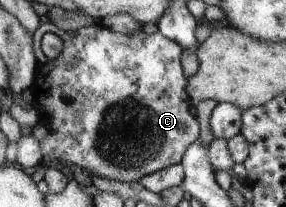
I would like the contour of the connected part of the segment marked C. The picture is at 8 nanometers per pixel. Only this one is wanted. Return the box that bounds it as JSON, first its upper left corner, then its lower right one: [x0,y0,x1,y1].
[16,21,200,182]

